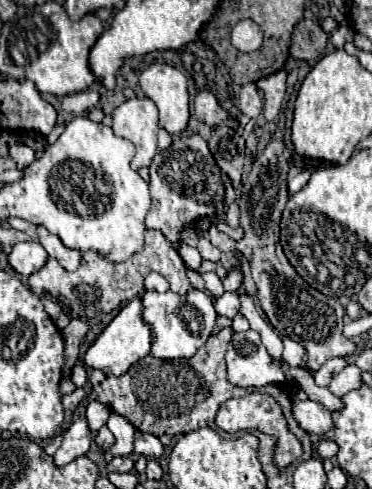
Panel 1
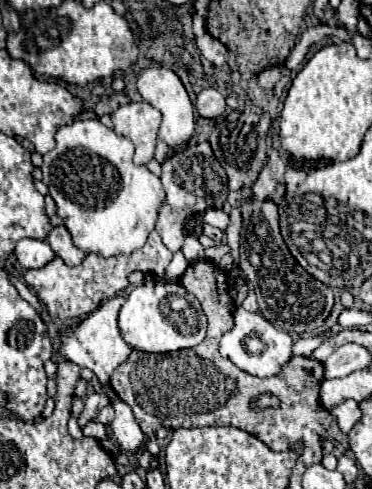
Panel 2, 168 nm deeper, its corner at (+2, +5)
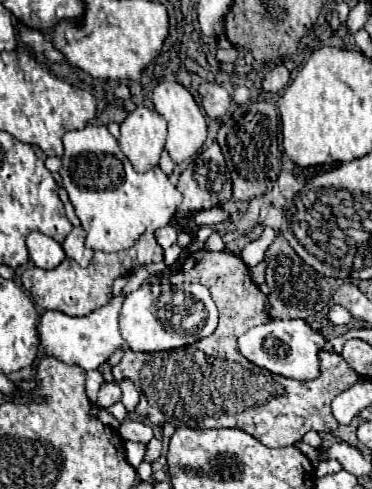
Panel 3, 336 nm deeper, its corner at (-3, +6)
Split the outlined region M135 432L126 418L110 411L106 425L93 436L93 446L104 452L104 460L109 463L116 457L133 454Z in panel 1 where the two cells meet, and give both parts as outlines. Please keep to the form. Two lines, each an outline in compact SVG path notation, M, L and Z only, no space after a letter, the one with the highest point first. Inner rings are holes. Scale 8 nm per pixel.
M110 411L109 419L106 422L107 428L113 433L115 442L104 450L105 462L109 463L116 457L132 455L134 449L134 435L136 429L131 423L120 416L120 414Z
M106 425L102 426L93 436L93 446L101 451L108 450L108 447L113 445L114 442L115 438L113 437L113 433Z

